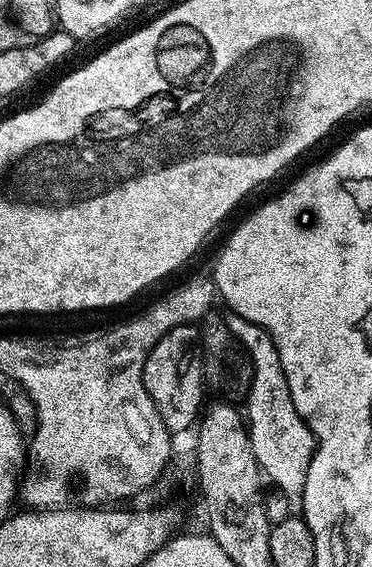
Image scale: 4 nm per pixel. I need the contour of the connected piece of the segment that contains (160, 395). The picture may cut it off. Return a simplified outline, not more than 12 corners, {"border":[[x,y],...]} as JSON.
{"border":[[199,327],[172,328],[142,373],[174,436],[203,409]]}

